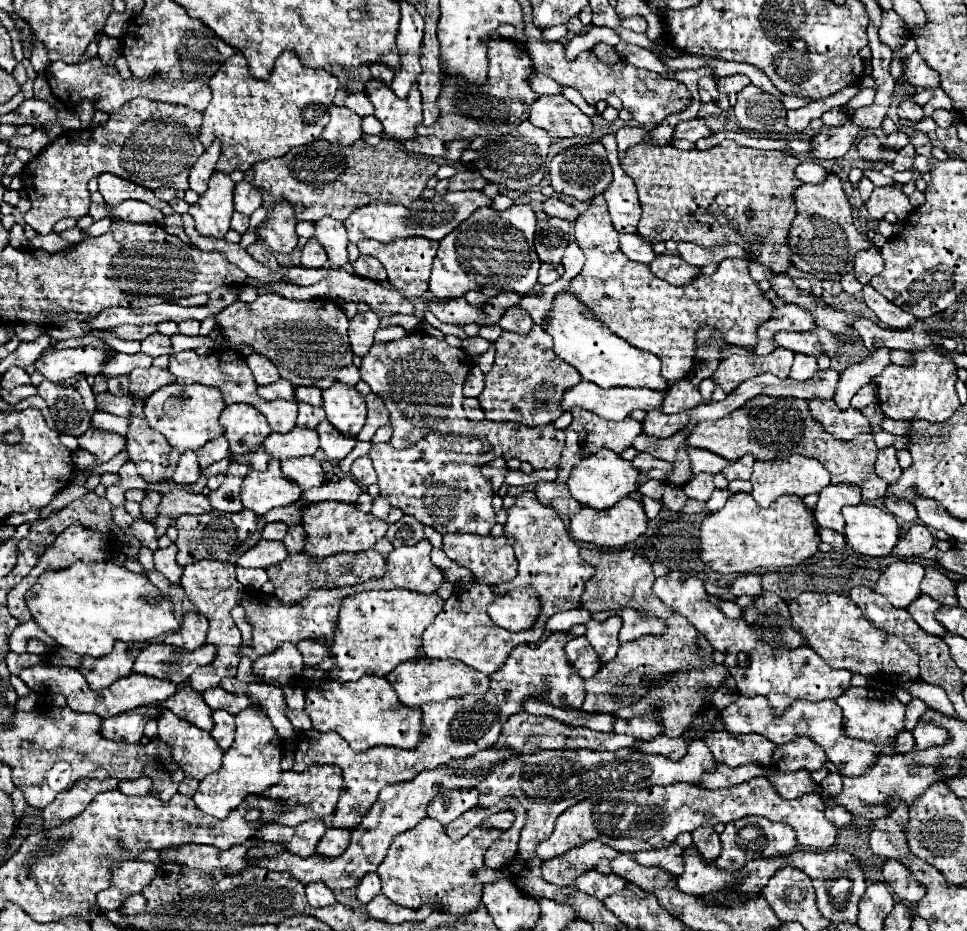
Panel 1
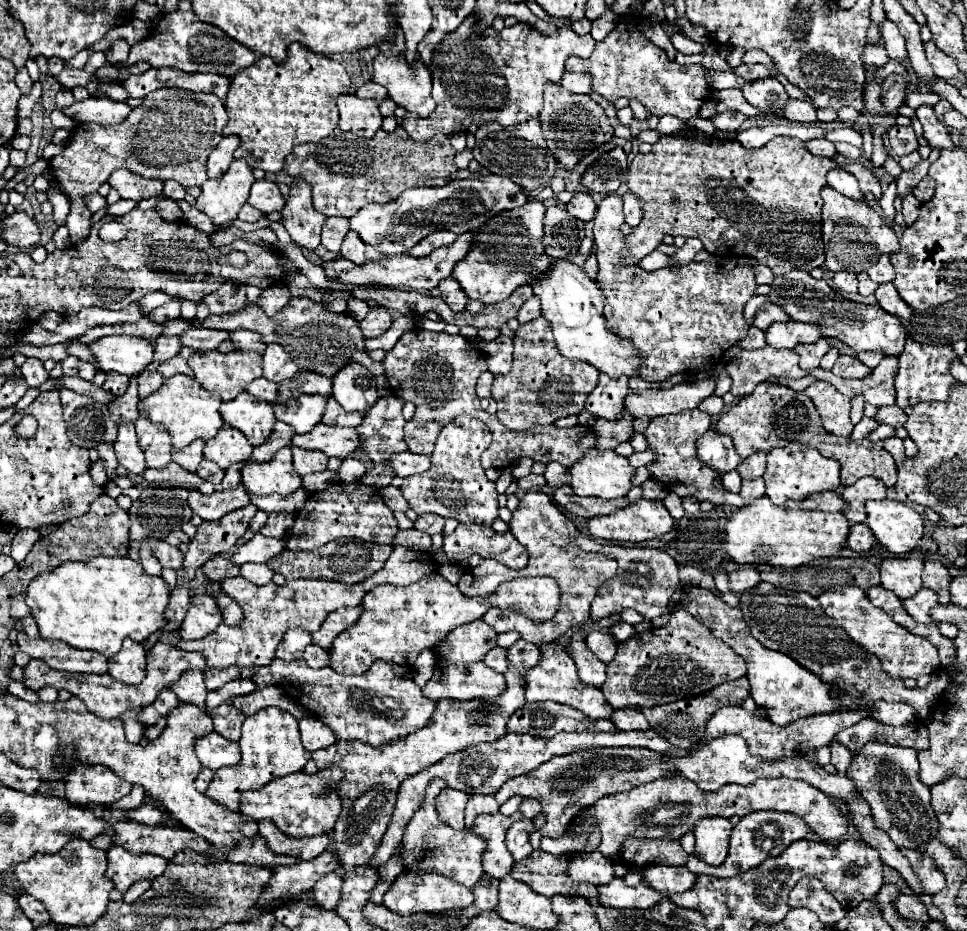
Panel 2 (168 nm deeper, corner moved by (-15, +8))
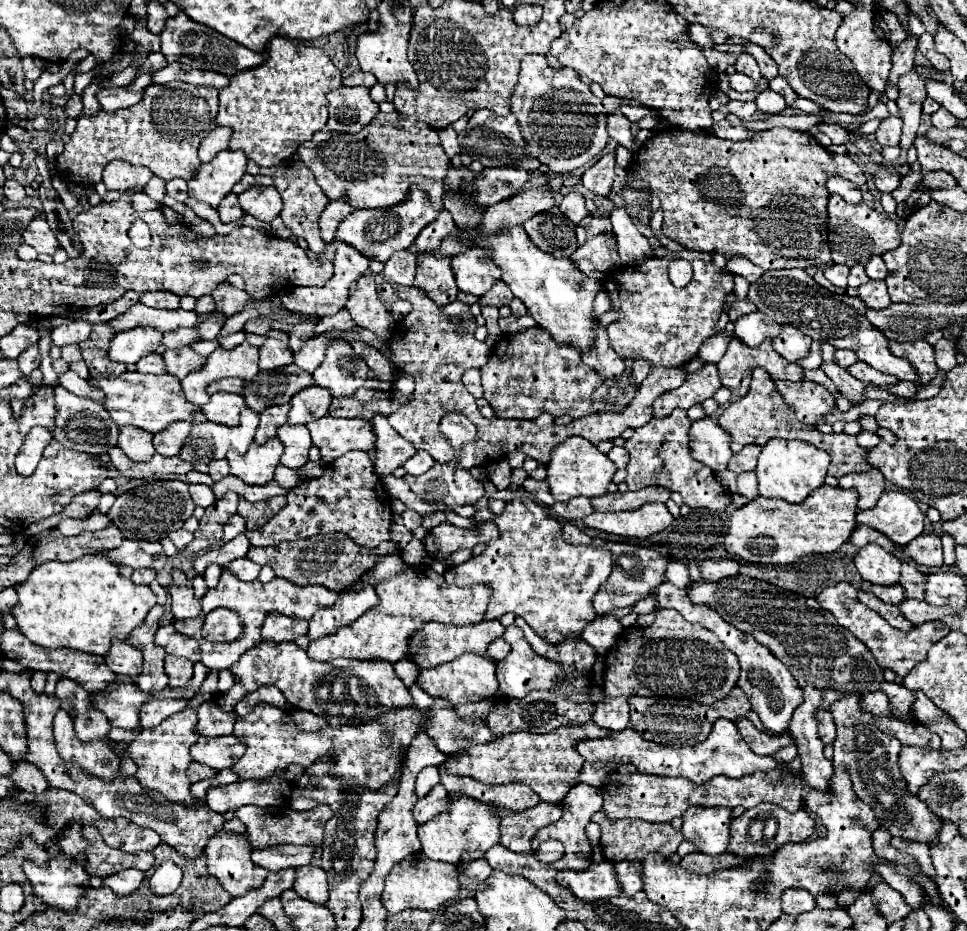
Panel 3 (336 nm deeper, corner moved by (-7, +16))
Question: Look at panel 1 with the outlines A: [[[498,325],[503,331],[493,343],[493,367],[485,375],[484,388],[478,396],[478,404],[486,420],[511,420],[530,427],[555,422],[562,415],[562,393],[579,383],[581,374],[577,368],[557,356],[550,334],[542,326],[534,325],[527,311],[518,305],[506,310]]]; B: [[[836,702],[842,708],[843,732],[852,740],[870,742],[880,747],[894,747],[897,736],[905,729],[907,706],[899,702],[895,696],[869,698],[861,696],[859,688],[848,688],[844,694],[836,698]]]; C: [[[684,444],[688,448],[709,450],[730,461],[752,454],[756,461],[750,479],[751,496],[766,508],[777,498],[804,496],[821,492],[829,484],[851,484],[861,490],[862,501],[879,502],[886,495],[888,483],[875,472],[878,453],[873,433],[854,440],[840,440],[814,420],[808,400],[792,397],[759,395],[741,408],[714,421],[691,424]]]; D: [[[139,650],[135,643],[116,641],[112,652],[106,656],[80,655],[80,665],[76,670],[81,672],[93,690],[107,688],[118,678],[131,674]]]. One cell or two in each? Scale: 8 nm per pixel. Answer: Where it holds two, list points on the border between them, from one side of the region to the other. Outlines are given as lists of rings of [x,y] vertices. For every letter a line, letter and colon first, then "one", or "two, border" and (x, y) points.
A: two, border (534, 325), (527, 333), (523, 334), (503, 331)
B: one
C: two, border (756, 460), (779, 458), (788, 454), (811, 457), (827, 470), (831, 483)
D: one

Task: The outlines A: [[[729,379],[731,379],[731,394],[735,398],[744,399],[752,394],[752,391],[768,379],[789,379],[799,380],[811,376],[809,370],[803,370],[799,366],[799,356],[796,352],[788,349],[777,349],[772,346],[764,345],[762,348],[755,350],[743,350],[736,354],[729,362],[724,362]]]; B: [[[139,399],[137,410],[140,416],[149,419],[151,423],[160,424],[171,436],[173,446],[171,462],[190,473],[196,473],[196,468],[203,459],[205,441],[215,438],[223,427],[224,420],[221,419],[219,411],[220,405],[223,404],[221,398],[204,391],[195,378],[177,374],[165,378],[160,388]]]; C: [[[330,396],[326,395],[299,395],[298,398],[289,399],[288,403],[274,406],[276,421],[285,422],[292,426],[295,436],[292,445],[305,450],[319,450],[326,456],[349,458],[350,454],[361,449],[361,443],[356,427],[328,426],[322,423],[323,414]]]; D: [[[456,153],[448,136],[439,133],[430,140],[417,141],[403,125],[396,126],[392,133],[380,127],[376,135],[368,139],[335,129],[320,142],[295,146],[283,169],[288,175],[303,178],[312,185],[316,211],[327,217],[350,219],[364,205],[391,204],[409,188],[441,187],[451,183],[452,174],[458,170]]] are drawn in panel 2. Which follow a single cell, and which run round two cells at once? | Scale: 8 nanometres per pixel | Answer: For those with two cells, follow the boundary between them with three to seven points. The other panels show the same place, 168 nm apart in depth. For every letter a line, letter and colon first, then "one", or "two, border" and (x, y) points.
A: one
B: two, border (204, 441), (196, 438), (181, 448), (173, 449)
C: two, border (321, 423), (317, 423), (305, 433), (295, 434)
D: one

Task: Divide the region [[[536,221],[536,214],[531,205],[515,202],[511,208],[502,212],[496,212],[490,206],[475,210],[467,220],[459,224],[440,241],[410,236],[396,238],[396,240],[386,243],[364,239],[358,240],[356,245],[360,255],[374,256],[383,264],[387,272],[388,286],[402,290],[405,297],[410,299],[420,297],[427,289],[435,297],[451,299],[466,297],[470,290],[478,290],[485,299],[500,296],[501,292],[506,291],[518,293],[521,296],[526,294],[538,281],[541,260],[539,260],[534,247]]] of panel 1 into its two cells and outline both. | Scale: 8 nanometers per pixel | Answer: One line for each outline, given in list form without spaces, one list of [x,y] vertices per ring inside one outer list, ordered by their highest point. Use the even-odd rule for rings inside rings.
[[[516,202],[502,212],[496,212],[490,206],[475,210],[438,241],[428,290],[435,297],[451,299],[466,297],[470,290],[478,290],[485,299],[506,291],[520,296],[526,294],[538,281],[541,266],[534,247],[536,221],[531,205]]]
[[[417,236],[408,238],[396,238],[389,242],[364,239],[356,242],[360,255],[374,256],[383,264],[387,272],[387,284],[397,290],[402,290],[405,297],[413,299],[420,297],[428,289],[429,277],[431,277],[433,260],[439,248],[438,241],[429,240]]]

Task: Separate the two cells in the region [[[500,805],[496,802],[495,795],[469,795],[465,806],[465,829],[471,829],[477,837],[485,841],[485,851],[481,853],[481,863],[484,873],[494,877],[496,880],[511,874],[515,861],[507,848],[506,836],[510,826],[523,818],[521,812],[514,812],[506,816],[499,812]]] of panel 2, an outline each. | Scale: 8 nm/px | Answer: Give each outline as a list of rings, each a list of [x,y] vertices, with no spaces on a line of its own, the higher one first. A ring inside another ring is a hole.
[[[469,795],[465,806],[465,829],[471,829],[476,816],[483,813],[497,813],[500,805],[496,802],[495,795]]]
[[[521,812],[511,816],[497,813],[483,813],[476,816],[471,831],[485,841],[485,851],[481,853],[484,873],[496,880],[511,874],[515,861],[507,848],[506,836],[510,826],[523,818]]]

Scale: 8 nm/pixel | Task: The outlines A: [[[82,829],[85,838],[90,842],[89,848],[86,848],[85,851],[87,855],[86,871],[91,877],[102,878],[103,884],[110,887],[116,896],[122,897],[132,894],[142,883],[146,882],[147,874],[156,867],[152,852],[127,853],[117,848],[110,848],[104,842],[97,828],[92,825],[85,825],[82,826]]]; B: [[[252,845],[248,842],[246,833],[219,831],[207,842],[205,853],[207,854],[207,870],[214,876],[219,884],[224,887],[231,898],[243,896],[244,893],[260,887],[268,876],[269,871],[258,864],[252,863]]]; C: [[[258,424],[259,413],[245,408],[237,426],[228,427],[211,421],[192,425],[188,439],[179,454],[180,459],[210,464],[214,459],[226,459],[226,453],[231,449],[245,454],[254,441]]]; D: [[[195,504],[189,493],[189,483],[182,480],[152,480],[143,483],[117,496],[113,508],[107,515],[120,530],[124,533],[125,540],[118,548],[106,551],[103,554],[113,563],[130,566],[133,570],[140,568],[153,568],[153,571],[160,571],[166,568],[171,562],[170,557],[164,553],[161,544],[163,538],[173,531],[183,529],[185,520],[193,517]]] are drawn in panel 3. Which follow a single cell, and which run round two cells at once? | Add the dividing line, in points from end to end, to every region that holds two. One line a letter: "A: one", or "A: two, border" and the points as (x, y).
A: two, border (146, 874), (141, 870), (126, 868), (103, 879)
B: one
C: one
D: two, border (125, 539), (143, 539), (160, 541)

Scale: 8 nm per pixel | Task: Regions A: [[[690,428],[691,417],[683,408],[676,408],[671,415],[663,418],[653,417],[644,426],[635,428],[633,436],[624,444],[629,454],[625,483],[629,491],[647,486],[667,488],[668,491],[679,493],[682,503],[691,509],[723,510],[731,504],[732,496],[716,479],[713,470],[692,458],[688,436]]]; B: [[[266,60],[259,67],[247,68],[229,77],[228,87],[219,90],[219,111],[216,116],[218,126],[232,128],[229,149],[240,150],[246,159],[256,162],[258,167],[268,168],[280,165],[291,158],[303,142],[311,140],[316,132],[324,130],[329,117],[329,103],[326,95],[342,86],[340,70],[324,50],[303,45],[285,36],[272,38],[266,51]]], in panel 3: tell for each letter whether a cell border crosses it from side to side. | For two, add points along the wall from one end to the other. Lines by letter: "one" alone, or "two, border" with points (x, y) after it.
A: one
B: one

